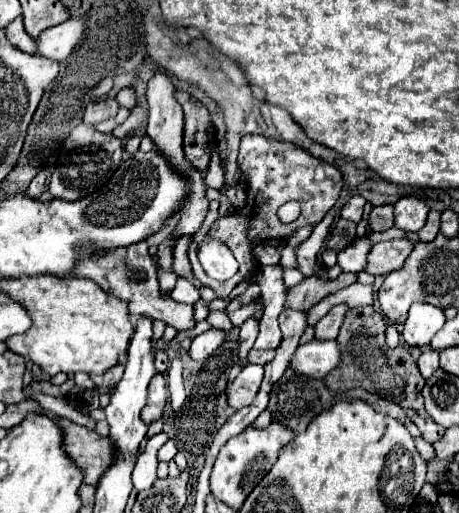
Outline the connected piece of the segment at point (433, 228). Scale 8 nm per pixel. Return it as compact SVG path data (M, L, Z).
M431 210L431 212L429 212L427 224L419 230L419 240L421 240L421 242L431 242L431 240L435 240L435 236L439 234L439 216L441 216L441 212L437 212L437 210Z

